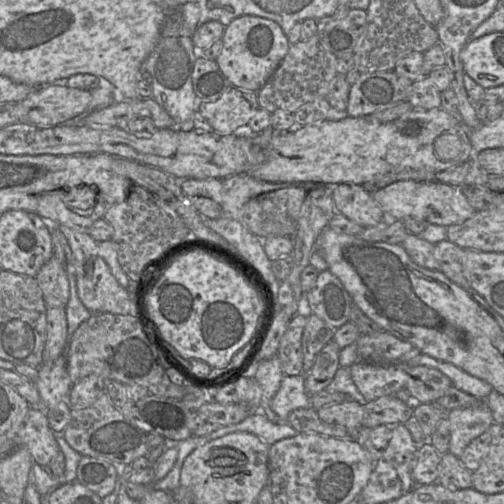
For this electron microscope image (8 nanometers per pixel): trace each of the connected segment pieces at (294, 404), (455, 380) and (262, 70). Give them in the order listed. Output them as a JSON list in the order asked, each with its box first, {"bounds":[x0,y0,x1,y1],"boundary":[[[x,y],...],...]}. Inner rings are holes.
[{"bounds":[269,375,312,419],"boundary":[[[285,375],[269,407],[282,419],[287,419],[295,409],[312,407],[310,395],[306,390],[306,377]]]},{"bounds":[406,353,494,400],"boundary":[[[423,353],[410,363],[406,364],[421,365],[437,369],[451,380],[452,386],[480,400],[485,400],[494,390],[486,381],[470,375],[452,364],[438,361],[437,359]]]},{"bounds":[215,16,291,92],"boundary":[[[255,16],[232,20],[226,25],[221,41],[223,46],[215,60],[219,69],[235,88],[251,92],[264,86],[291,46],[287,34],[276,22]]]}]

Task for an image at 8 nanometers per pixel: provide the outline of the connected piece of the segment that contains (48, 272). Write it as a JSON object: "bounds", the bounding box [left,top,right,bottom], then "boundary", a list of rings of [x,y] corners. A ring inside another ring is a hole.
{"bounds":[34,257,70,307],"boundary":[[[56,257],[49,259],[34,277],[48,306],[66,307],[70,285],[64,265]]]}

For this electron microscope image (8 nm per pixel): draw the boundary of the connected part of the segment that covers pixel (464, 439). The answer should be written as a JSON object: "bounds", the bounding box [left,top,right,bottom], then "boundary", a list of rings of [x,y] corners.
{"bounds":[447,402,494,457],"boundary":[[[482,402],[476,407],[452,409],[448,411],[447,419],[450,423],[449,453],[457,457],[472,440],[482,435],[494,423],[491,410],[486,402]]]}

